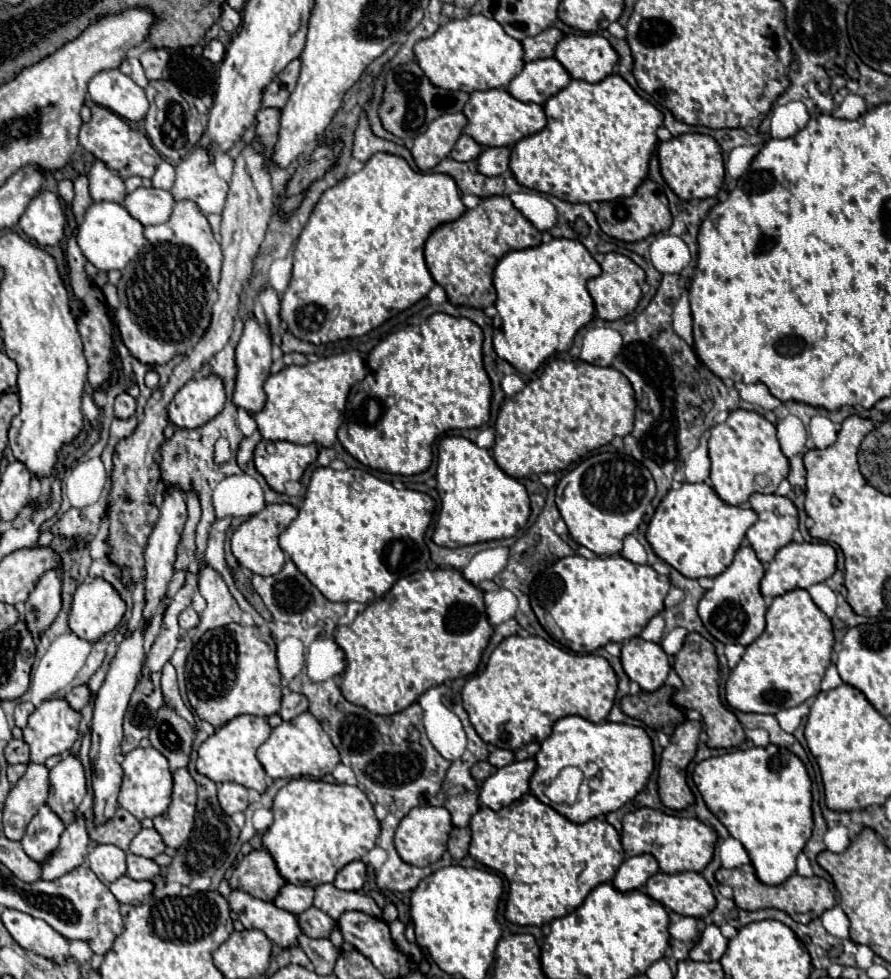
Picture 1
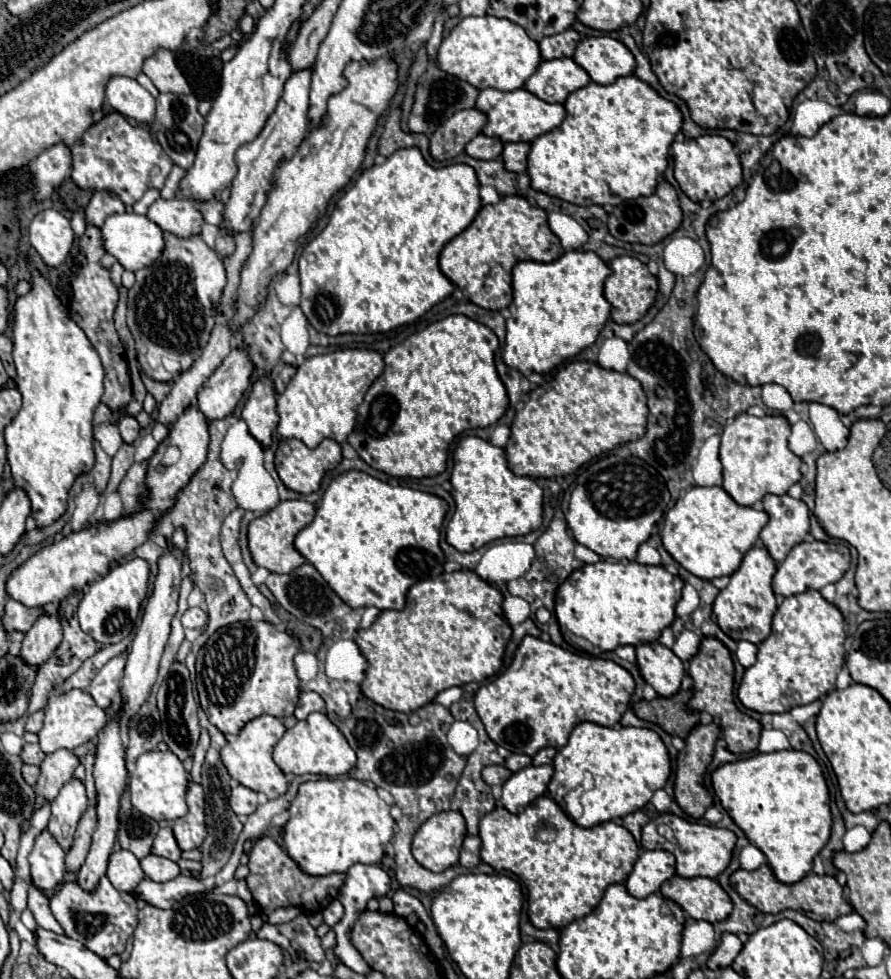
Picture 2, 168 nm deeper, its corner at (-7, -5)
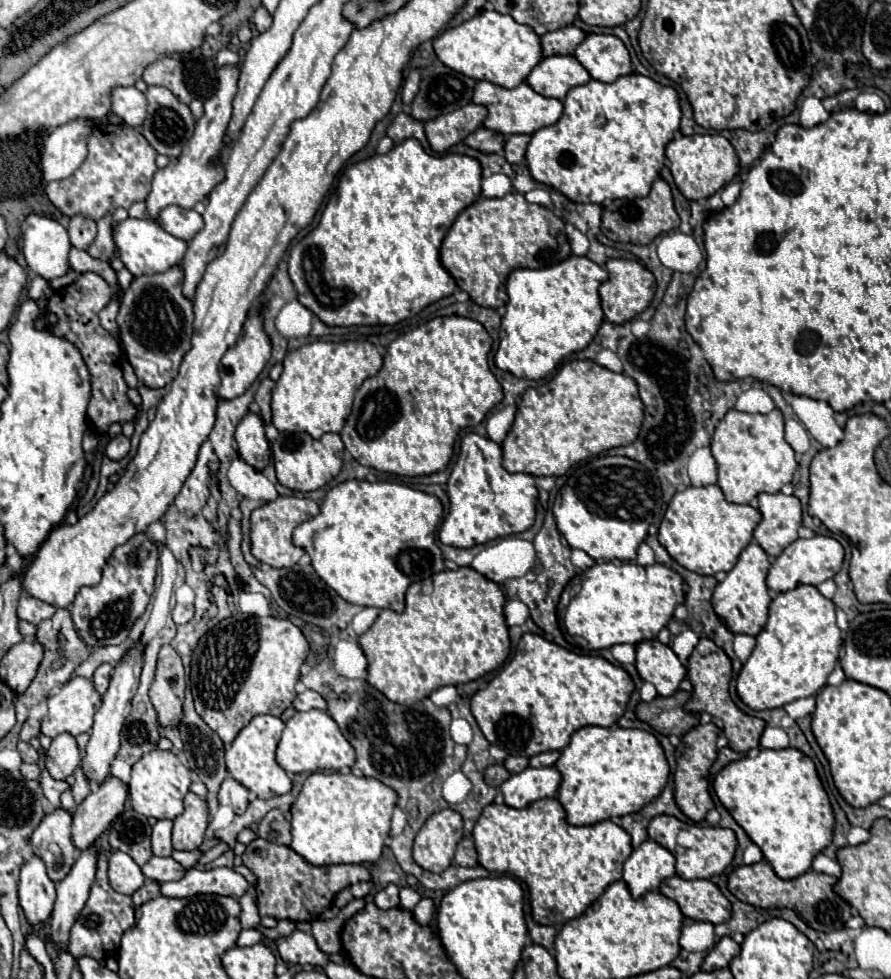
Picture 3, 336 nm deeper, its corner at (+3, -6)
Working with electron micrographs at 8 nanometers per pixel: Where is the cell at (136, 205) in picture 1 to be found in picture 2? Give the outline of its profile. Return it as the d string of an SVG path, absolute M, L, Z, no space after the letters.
M156 199L156 203L148 209L148 219L176 237L200 235L204 225L198 205L188 199Z

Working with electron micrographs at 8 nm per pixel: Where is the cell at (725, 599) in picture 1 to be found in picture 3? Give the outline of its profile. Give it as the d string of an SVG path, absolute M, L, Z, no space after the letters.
M752 540L742 550L742 554L738 556L736 566L726 574L726 580L720 582L714 588L714 594L712 594L714 612L718 614L720 620L724 620L726 628L732 634L756 636L764 628L766 618L768 618L768 604L772 600L770 594L768 594L768 588L766 588L766 572L768 572L768 568L770 568L770 562L768 562L766 552L758 546L758 542Z

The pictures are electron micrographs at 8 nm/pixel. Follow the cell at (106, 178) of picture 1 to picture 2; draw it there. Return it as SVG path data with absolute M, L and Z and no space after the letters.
M96 191L88 207L84 209L84 219L86 219L86 225L102 227L106 217L110 217L110 213L122 213L122 211L124 211L124 203L116 195L108 191Z

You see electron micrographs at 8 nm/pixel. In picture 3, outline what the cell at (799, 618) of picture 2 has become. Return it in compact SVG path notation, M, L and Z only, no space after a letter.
M798 586L780 592L770 602L770 614L764 630L756 636L756 646L744 662L736 690L750 710L782 708L798 698L818 694L826 686L828 674L834 670L840 654L840 630L836 626L836 606L824 598L814 586Z

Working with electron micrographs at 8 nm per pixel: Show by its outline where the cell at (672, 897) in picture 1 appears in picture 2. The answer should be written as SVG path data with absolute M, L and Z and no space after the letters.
M674 875L660 887L666 899L678 903L690 917L710 923L724 921L732 913L732 901L718 881L708 877L686 879Z

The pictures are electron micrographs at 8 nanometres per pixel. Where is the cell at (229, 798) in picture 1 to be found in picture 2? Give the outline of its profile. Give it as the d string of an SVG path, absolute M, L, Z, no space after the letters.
M236 783L230 795L230 807L236 815L250 815L258 807L258 793Z

